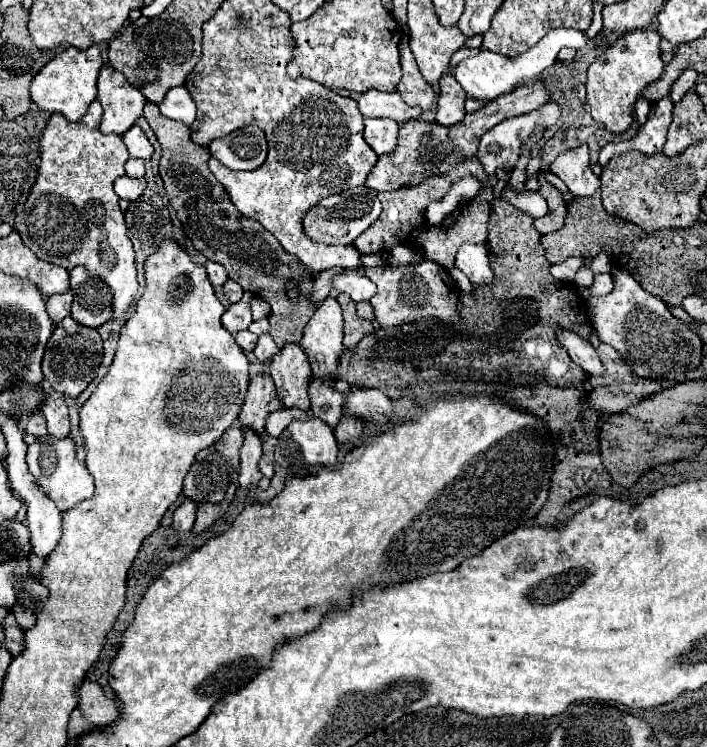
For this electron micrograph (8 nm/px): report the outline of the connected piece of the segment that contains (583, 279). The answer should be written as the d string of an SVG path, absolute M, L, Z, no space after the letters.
M584 266L584 268L578 270L574 282L576 282L576 286L580 286L580 288L590 288L590 286L592 286L592 278L594 278L592 270L590 270L588 266Z

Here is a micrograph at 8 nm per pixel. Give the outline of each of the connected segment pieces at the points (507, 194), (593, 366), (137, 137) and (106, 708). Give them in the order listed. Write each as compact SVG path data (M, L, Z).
M506 185L503 196L506 201L516 208L528 212L533 218L540 218L548 212L547 202L539 192L527 191L525 194L511 195L511 189Z
M558 330L556 334L558 342L568 350L570 358L584 370L588 372L590 376L600 376L604 374L604 364L600 362L596 350L592 348L590 342L582 340L578 334L570 332L570 330Z
M132 126L124 136L124 144L128 146L128 152L130 152L130 158L142 158L142 160L148 160L152 158L152 144L148 142L146 134L140 130L140 126Z
M84 680L80 686L80 704L84 718L98 728L110 726L118 718L118 708L112 698L104 694L104 690L96 682Z

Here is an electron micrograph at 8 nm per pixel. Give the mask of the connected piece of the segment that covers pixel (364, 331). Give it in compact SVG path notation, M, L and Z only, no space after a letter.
M338 294L338 302L344 308L344 346L348 350L354 350L364 336L372 334L374 326L372 326L372 322L364 320L356 314L356 302L352 302L350 296Z

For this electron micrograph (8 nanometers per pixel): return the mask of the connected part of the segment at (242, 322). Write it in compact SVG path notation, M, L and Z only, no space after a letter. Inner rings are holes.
M244 292L242 300L236 304L230 304L230 308L222 314L222 326L236 334L240 330L246 330L252 324L252 312L250 312L250 298L252 294Z

